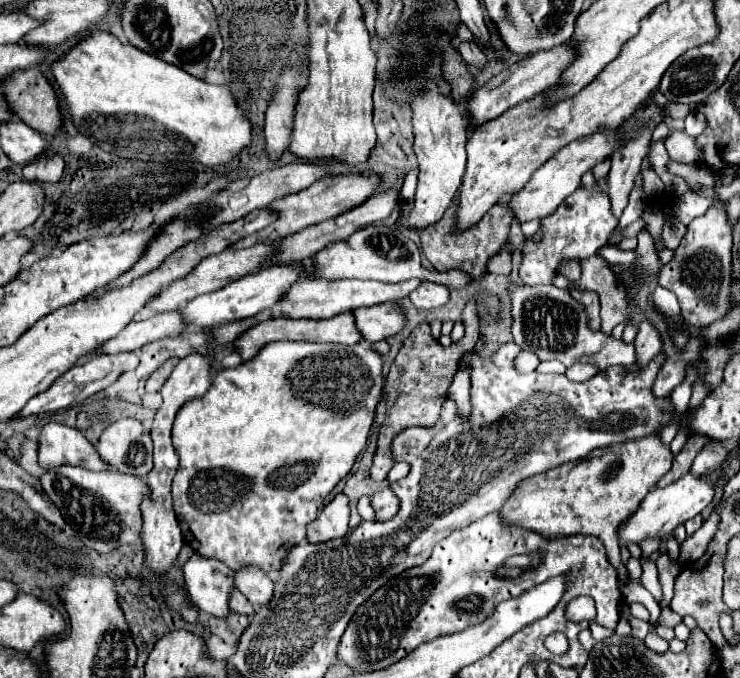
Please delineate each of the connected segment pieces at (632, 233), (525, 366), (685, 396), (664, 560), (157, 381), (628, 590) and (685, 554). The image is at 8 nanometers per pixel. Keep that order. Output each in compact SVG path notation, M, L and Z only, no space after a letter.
M638 219L638 221L634 221L624 233L612 233L610 235L610 241L616 241L616 237L620 237L620 239L624 239L624 237L636 237L636 233L640 231L640 229L644 229L644 223L642 223L642 219Z
M522 351L514 360L514 366L521 374L534 371L539 363L537 355L531 351Z
M690 369L686 381L684 381L682 385L678 385L678 387L674 389L674 393L670 395L670 401L672 401L672 405L674 405L674 413L676 413L676 415L686 413L688 401L690 401L690 395L692 395L692 383L696 381L696 377L698 377L698 373L696 373L694 369Z
M658 557L656 559L656 567L658 567L658 577L660 577L660 585L662 585L662 607L670 605L670 599L674 595L674 583L676 583L676 577L680 573L680 569L668 559L668 557Z
M178 357L174 359L168 359L162 367L158 367L150 377L148 377L148 381L146 381L146 391L160 391L160 387L164 385L164 381L168 379L168 375L172 373L172 369L174 369L174 365L178 363Z
M630 579L630 583L626 583L624 587L624 601L626 603L634 603L634 601L640 601L648 611L650 611L650 623L652 625L658 625L660 623L660 605L656 603L656 599L634 579Z
M716 505L712 509L710 517L704 521L704 525L680 545L680 561L682 563L696 561L696 559L700 559L704 555L708 543L714 539L716 531L718 531L718 523L720 523L718 519L720 519L720 515L718 515L718 505Z

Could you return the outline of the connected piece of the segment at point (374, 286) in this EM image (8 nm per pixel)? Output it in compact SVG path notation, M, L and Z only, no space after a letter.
M308 279L298 285L294 285L286 297L280 301L280 311L294 319L330 319L346 311L354 311L358 307L372 307L386 301L396 301L408 297L418 285L419 279L410 279L402 283L382 283L382 281L360 279Z

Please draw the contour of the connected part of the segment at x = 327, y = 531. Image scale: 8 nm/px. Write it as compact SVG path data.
M338 493L322 511L320 515L308 523L308 541L310 543L324 543L336 537L344 537L348 533L350 521L350 507L348 497Z

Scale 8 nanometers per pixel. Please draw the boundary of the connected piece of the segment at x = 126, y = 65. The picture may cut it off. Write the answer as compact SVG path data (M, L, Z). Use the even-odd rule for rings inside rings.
M92 31L52 65L52 75L66 99L66 113L84 137L160 137L168 155L200 161L206 167L232 161L250 143L250 123L224 85L210 85L186 71L120 41L108 31Z

